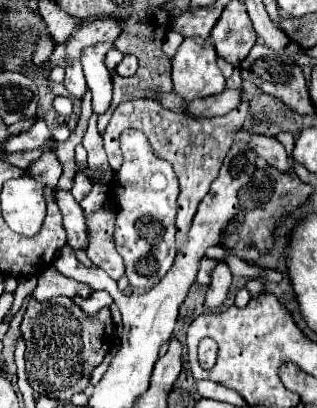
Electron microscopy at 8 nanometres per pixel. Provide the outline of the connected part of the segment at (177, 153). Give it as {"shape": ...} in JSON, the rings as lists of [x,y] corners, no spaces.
{"shape":[[[244,93],[244,101],[240,107],[230,111],[224,117],[214,117],[214,119],[192,119],[184,115],[174,115],[172,111],[162,111],[158,103],[150,99],[132,99],[132,101],[122,101],[114,113],[112,119],[102,135],[104,139],[104,151],[108,155],[110,167],[117,171],[122,165],[123,157],[120,149],[120,133],[124,129],[136,129],[142,131],[148,137],[148,143],[154,149],[154,155],[170,161],[174,167],[178,181],[180,181],[180,195],[178,195],[178,213],[176,213],[176,251],[182,251],[182,245],[186,243],[186,235],[190,229],[190,223],[194,219],[194,213],[208,193],[212,181],[216,179],[216,173],[232,145],[230,135],[238,131],[248,117],[248,93]]]}

